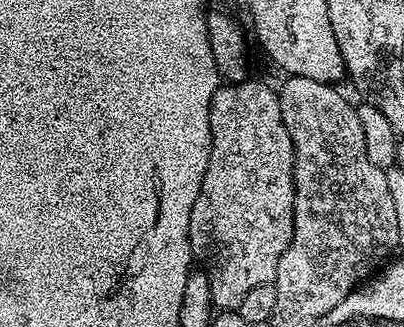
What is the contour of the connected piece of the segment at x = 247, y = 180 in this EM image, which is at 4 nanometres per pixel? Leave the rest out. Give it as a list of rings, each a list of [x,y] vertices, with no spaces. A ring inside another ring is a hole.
[[[246,80],[235,84],[222,84],[213,93],[209,105],[209,119],[211,120],[211,152],[207,172],[203,176],[203,184],[199,196],[195,200],[195,208],[191,208],[191,224],[189,225],[189,243],[194,259],[199,263],[210,284],[210,300],[218,311],[236,310],[243,304],[243,296],[251,292],[251,288],[259,288],[259,284],[273,284],[277,280],[277,269],[283,252],[291,244],[293,235],[293,209],[295,208],[295,184],[293,183],[293,141],[287,132],[287,124],[283,124],[283,112],[279,112],[277,90],[269,87],[265,82],[252,82]]]

